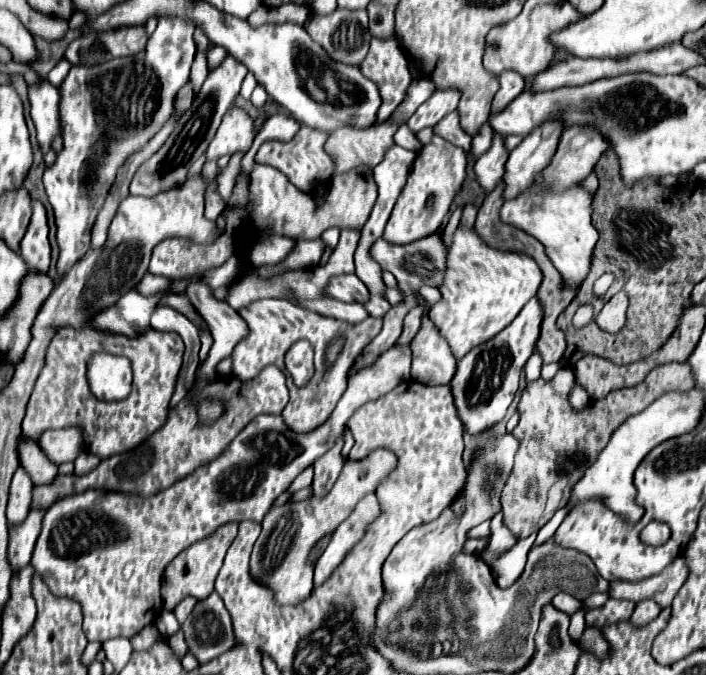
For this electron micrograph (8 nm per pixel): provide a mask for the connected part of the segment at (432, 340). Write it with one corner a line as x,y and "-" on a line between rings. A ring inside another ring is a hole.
426,312
422,316
422,326
414,336
410,348
414,352
412,380
426,386
450,384
456,372
456,360
448,348
448,342
440,336

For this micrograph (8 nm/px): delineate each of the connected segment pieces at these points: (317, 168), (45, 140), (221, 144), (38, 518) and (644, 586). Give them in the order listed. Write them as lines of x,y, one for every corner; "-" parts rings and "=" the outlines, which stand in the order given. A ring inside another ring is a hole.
300,126
296,136
290,142
264,142
260,150
256,152
254,160
258,164
268,164
286,174
286,178
302,192
314,194
318,186
324,186
332,180
334,176
334,162
324,150
324,144
328,140
328,132
322,130
312,130
308,126
=
42,80
38,86
30,88
30,104
32,104
32,120
38,134
40,150
46,154
50,150
50,142
60,134
58,126
58,88
=
230,106
228,112
222,118
222,124
214,136
214,140
208,146
208,160
220,158
224,154
234,154
238,150
246,152
252,146
254,134
252,134
252,118
246,114
246,110
238,106
=
30,510
24,522
10,526
10,544
8,544
8,558
12,568
24,568
30,564
32,550
36,544
36,538
42,530
42,518
46,510
=
676,558
662,570
662,574
656,574
642,582
622,582
614,580
610,582
610,596
616,600
630,600
640,602
644,599
653,599
664,608
670,606
678,590
688,578
688,566
684,564
684,558

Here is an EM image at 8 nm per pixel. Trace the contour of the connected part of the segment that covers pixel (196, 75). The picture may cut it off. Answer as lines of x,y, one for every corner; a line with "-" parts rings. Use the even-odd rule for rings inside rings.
209,46
204,51
197,51
195,58
193,60
191,71
190,71
190,81
193,85
194,91
198,94
200,86
204,83
208,76
208,63
207,63
207,53
210,50

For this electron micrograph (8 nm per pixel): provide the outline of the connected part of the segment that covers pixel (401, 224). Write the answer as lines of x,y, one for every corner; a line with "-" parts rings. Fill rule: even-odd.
434,136
432,142
418,152
412,170
408,174
406,186
402,188
402,194
394,204
390,222
386,224
382,236
392,236
392,244
410,244
436,232
446,212
450,210
452,200
464,182
464,176
466,176
466,152
442,140
440,136

